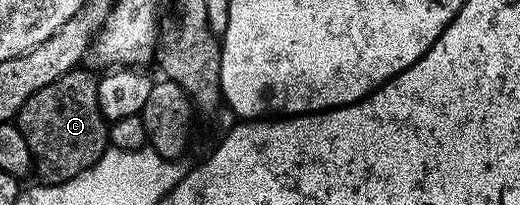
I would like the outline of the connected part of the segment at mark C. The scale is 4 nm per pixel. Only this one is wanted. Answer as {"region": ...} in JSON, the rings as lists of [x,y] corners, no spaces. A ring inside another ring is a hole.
{"region":[[[83,70],[65,73],[53,85],[37,89],[18,113],[17,125],[25,137],[25,145],[29,145],[34,174],[39,174],[44,184],[64,183],[77,177],[77,173],[94,165],[109,146],[109,123],[97,101],[96,76]]]}

